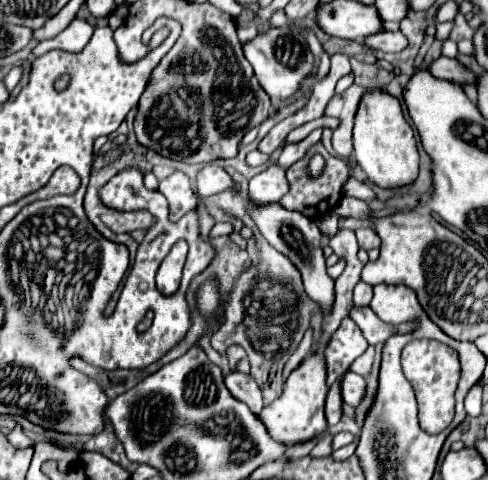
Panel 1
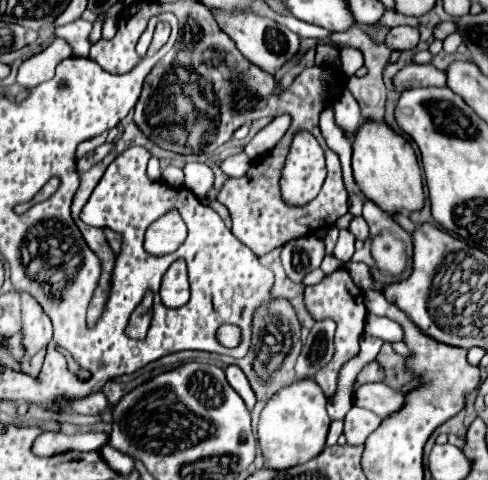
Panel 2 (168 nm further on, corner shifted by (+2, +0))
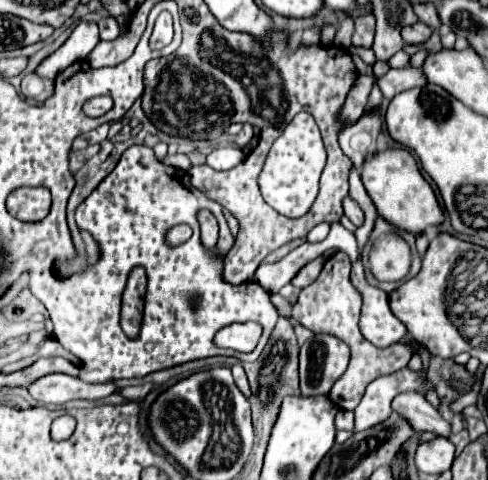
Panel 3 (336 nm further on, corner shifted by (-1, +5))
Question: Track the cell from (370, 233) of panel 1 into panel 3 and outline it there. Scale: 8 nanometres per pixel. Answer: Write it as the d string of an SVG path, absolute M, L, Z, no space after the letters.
M351 197L343 199L343 211L345 211L345 215L351 219L351 223L353 223L355 227L359 227L359 225L361 225L363 211L361 211L361 207L359 207Z

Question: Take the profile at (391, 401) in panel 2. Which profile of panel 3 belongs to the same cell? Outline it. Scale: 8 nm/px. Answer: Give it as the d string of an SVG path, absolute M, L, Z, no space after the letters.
M419 391L399 393L393 399L391 407L395 411L401 411L401 415L405 415L405 419L409 419L409 423L413 423L417 431L429 431L445 439L451 437L451 425L439 415L439 411Z

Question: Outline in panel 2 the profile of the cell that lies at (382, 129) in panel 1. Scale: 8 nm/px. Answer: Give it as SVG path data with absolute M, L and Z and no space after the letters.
M364 120L352 142L352 170L358 188L384 212L414 212L422 208L422 172L410 142L394 132L386 122Z

